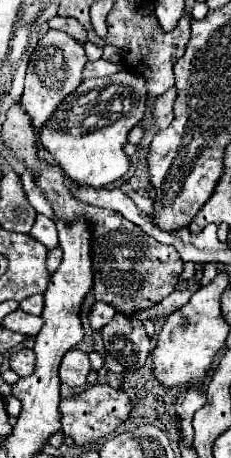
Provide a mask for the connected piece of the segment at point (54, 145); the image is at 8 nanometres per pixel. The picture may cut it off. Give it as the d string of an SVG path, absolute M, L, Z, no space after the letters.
M129 71L101 79L83 79L79 89L67 95L39 129L39 139L71 181L101 189L127 173L129 157L123 153L123 145L127 143L131 127L141 121L145 101L143 77Z

